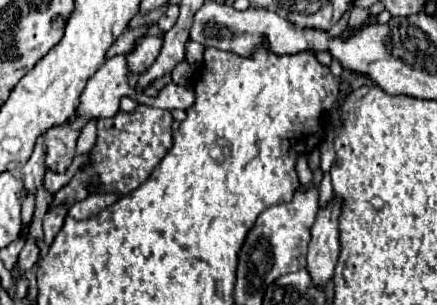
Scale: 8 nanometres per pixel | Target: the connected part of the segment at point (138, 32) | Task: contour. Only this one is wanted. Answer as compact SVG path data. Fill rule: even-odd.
M142 26L142 28L134 28L134 30L132 30L132 28L126 28L126 30L118 36L118 40L108 48L106 58L112 58L112 56L116 56L116 54L122 54L122 52L132 50L134 40L136 40L138 36L142 36L146 30L148 30L146 26Z

